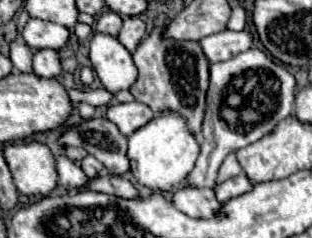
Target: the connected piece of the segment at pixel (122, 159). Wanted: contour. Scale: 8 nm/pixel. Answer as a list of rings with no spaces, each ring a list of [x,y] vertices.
[[[107,118],[81,120],[79,124],[69,126],[57,140],[59,148],[65,146],[83,146],[89,154],[97,156],[109,174],[123,176],[129,172],[127,160],[127,138],[117,130]]]

